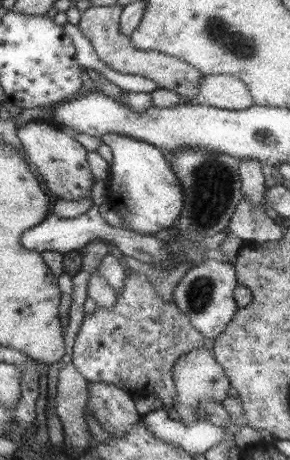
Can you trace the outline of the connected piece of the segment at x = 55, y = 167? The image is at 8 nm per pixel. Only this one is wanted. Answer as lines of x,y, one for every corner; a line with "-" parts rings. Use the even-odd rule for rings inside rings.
45,120
27,121
16,127
16,136
25,151
25,160
43,177
47,189
55,199
78,201
90,197
91,186
96,180
86,161
87,151
74,138
68,137
60,126

